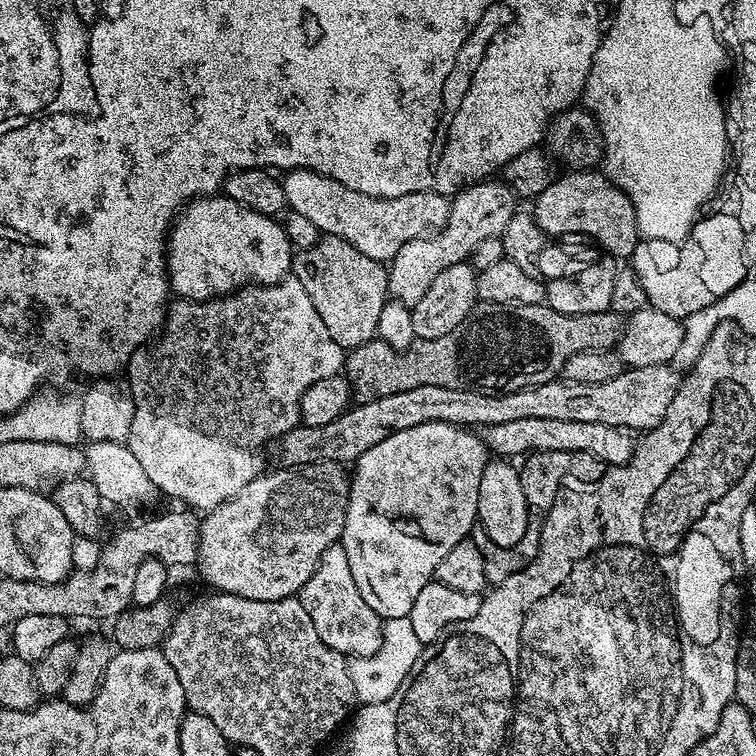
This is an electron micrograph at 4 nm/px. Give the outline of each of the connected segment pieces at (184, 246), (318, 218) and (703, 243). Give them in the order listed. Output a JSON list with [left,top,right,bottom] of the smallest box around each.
[[166,194,294,300],[282,168,449,262],[630,215,747,321]]

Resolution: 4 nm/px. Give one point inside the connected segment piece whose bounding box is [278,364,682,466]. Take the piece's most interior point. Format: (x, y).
(638, 397)

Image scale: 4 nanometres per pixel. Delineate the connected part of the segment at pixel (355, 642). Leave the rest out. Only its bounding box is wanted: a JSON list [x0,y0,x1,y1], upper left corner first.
[298,543,384,658]

